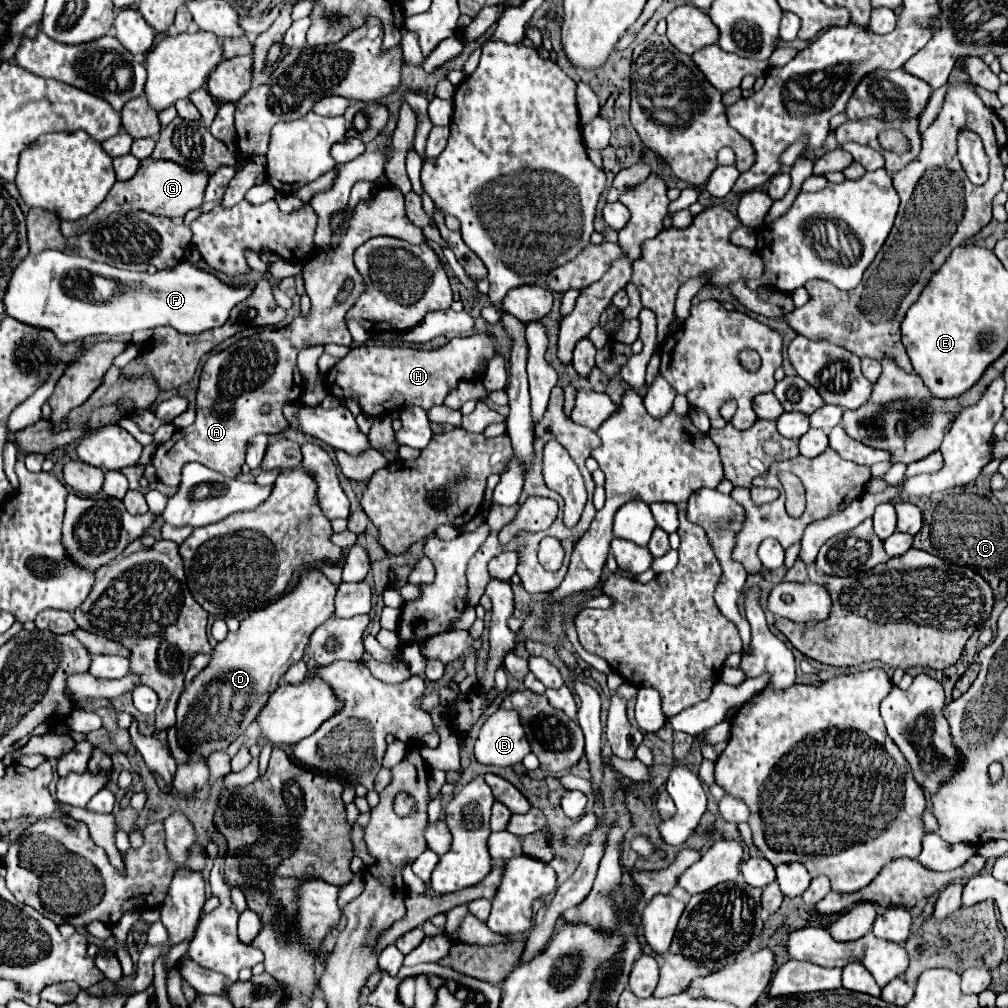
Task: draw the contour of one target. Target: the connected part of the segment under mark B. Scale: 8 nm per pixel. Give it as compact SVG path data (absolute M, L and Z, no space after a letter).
M516 711L492 713L474 741L474 757L482 765L516 767L528 753L530 745Z

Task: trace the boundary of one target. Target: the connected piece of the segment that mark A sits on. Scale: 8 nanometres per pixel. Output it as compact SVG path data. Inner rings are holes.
M388 185L378 187L372 201L360 203L352 215L348 229L338 243L336 249L328 249L318 253L312 261L302 267L302 277L308 295L312 299L312 307L308 315L296 315L294 321L282 329L260 331L252 337L240 339L228 349L212 355L202 369L200 385L196 393L196 421L190 427L178 429L172 439L158 445L152 465L156 467L156 477L164 485L180 483L180 469L188 461L198 461L212 471L222 473L224 477L238 477L242 473L244 455L248 449L248 441L258 433L284 433L288 431L288 421L282 415L282 407L290 401L300 399L304 393L304 381L296 367L296 355L312 345L350 345L352 335L344 327L344 315L348 307L360 297L366 289L362 275L352 263L352 253L364 241L376 235L390 235L396 239L404 239L412 245L422 245L424 235L422 229L410 223L404 211L404 195L400 189ZM346 279L354 281L352 295L344 303L336 303L336 295ZM268 405L270 411L264 413L262 407Z

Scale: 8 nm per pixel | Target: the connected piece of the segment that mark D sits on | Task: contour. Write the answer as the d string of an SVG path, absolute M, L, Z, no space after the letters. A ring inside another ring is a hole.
M318 569L312 571L302 571L298 587L276 599L264 609L254 611L248 615L236 633L228 633L224 641L220 641L214 647L212 661L208 667L204 667L192 683L186 685L184 693L180 695L178 707L176 707L176 731L178 731L178 743L180 747L190 753L190 755L202 755L208 757L214 751L226 749L236 735L242 735L246 727L256 719L258 711L264 707L268 695L278 687L280 677L288 671L290 665L298 663L306 651L308 639L314 633L316 627L320 627L324 621L328 621L334 613L334 595L336 595L336 585L332 585L326 575Z

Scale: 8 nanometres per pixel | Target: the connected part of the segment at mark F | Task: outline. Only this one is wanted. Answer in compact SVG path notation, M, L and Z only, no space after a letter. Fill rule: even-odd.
M42 251L40 255L28 255L14 269L4 305L10 317L28 325L50 329L60 341L82 341L92 335L120 337L154 327L174 327L180 333L196 335L224 323L232 307L244 301L252 289L254 285L242 285L238 289L224 285L214 275L204 273L190 263L180 263L172 269L156 271L154 275L146 273L144 283L138 283L138 279L132 279L132 271L116 269L74 253ZM72 271L88 271L92 275L114 279L120 283L122 293L114 295L106 303L88 303L84 299L72 297L64 289L64 281Z

